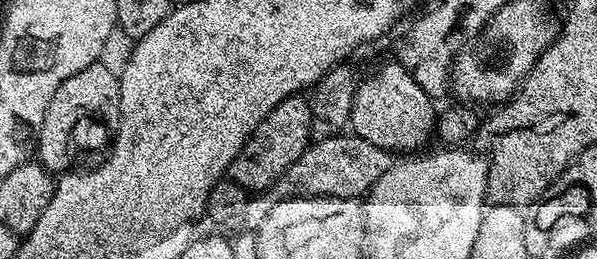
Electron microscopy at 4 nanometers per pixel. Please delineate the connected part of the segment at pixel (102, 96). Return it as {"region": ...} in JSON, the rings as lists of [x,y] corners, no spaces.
{"region":[[[95,62],[89,68],[69,76],[65,84],[53,92],[45,120],[37,135],[37,158],[52,172],[67,172],[76,165],[75,157],[86,150],[95,150],[103,142],[103,126],[119,125],[119,75],[113,69]]]}

